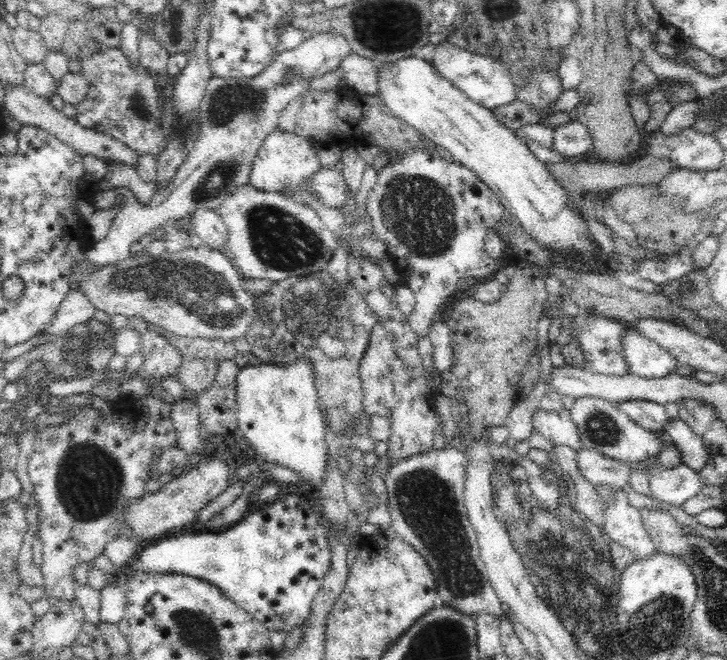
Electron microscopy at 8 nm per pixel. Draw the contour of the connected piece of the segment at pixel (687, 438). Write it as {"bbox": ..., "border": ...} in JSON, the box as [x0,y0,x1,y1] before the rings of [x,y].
{"bbox":[667,414,710,471],"border":[[[683,414],[683,416],[668,421],[667,431],[673,444],[679,448],[683,463],[692,470],[700,471],[710,454],[704,447],[702,438],[689,426],[686,416]]]}

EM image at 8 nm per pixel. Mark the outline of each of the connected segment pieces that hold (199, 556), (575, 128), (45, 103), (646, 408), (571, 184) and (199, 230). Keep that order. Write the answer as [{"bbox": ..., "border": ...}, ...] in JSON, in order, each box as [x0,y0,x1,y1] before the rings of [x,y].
[{"bbox":[128,494,332,633],"border":[[[288,494],[263,510],[249,511],[239,521],[218,533],[180,534],[146,546],[128,566],[130,574],[173,573],[193,576],[216,584],[230,600],[270,630],[290,633],[307,621],[311,604],[331,568],[332,551],[328,543],[328,526],[312,510],[308,498]]]},{"bbox":[552,120,592,156],"border":[[[579,120],[558,125],[554,128],[552,150],[559,152],[562,156],[588,155],[592,150],[590,131]]]},{"bbox":[3,86,139,168],"border":[[[6,86],[3,110],[5,114],[9,114],[18,120],[18,122],[21,122],[22,126],[37,126],[52,133],[64,142],[64,144],[72,147],[72,149],[79,152],[82,156],[92,155],[106,162],[117,160],[118,162],[133,165],[135,168],[138,165],[139,154],[134,149],[120,142],[120,140],[116,140],[116,138],[106,136],[103,132],[80,126],[75,118],[66,118],[61,111],[56,110],[52,106],[48,98],[38,96],[34,94],[34,92],[28,91],[25,86]]]},{"bbox":[616,400,667,432],"border":[[[629,400],[616,403],[638,426],[651,432],[664,428],[667,424],[665,406],[648,400]]]},{"bbox":[546,155,680,194],"border":[[[639,155],[634,160],[624,163],[605,162],[598,160],[580,160],[576,162],[563,161],[558,163],[547,162],[546,169],[568,192],[580,194],[586,191],[607,193],[608,190],[628,185],[658,185],[659,182],[680,166],[667,158],[654,158],[649,155]]]},{"bbox":[188,208,228,254],"border":[[[201,208],[191,212],[188,218],[193,228],[192,232],[198,234],[210,248],[223,254],[227,247],[228,229],[220,214],[214,209]]]}]

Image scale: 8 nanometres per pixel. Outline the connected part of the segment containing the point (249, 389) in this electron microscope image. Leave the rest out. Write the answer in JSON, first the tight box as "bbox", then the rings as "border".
{"bbox":[236,357,328,490],"border":[[[306,357],[278,367],[242,362],[236,376],[238,405],[237,445],[261,463],[272,462],[296,472],[315,490],[324,482],[328,468],[328,447],[323,414],[317,403],[312,363]]]}

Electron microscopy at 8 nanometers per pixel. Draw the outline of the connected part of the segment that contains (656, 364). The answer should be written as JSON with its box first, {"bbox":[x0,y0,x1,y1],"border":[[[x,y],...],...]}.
{"bbox":[622,329,680,379],"border":[[[628,329],[622,338],[622,349],[626,355],[629,372],[649,379],[664,378],[674,374],[680,362],[665,352],[652,340],[641,336],[636,330]]]}

